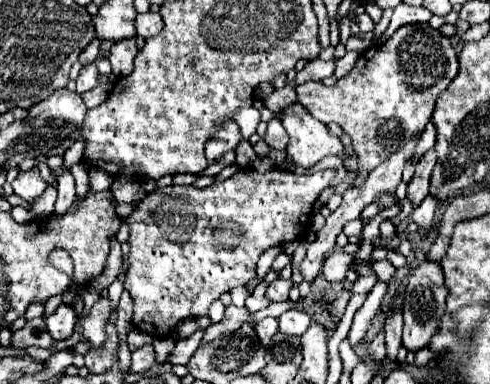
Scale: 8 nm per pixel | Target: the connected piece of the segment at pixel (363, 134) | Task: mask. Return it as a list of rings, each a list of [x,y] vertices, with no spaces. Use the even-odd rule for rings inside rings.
[[[429,23],[405,25],[385,43],[371,45],[363,51],[355,67],[333,87],[323,83],[303,83],[297,87],[297,101],[319,121],[335,121],[351,137],[359,157],[359,177],[355,185],[407,143],[429,123],[435,101],[447,89],[459,71],[457,53],[449,37],[441,35]]]

